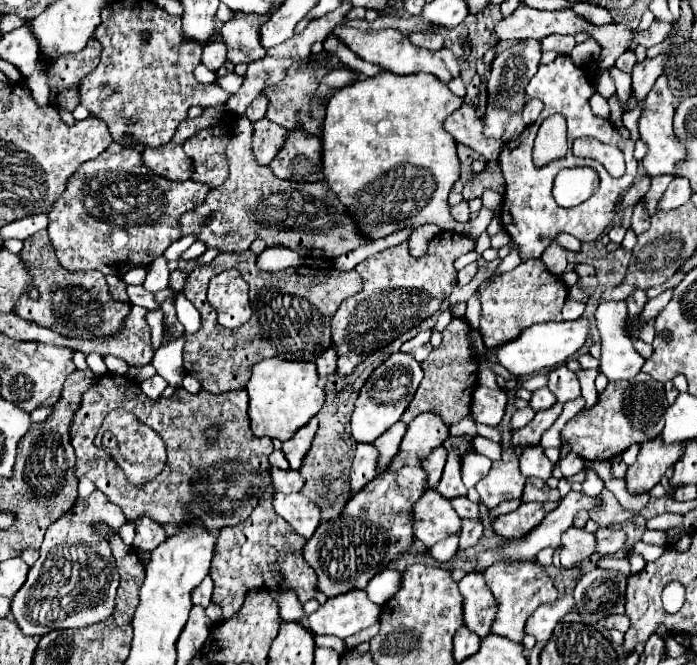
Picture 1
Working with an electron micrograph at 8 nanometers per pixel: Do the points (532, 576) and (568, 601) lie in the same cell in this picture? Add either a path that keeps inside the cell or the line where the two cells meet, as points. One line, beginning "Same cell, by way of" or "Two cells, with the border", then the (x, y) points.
Two cells, with the border (525, 635), (526, 620), (542, 604), (555, 602), (559, 597)

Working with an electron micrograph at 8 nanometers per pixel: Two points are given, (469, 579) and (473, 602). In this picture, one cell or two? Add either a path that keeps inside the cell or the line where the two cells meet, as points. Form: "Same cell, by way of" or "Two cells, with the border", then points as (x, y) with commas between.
Same cell, by way of (469, 592)

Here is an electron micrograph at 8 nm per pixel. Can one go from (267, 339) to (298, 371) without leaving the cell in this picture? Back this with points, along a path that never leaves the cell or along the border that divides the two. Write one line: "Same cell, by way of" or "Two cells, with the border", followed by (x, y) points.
Two cells, with the border (245, 389), (246, 384), (248, 383), (248, 380), (251, 376), (252, 368), (262, 360), (278, 357), (283, 358), (284, 360), (291, 361), (315, 361)

